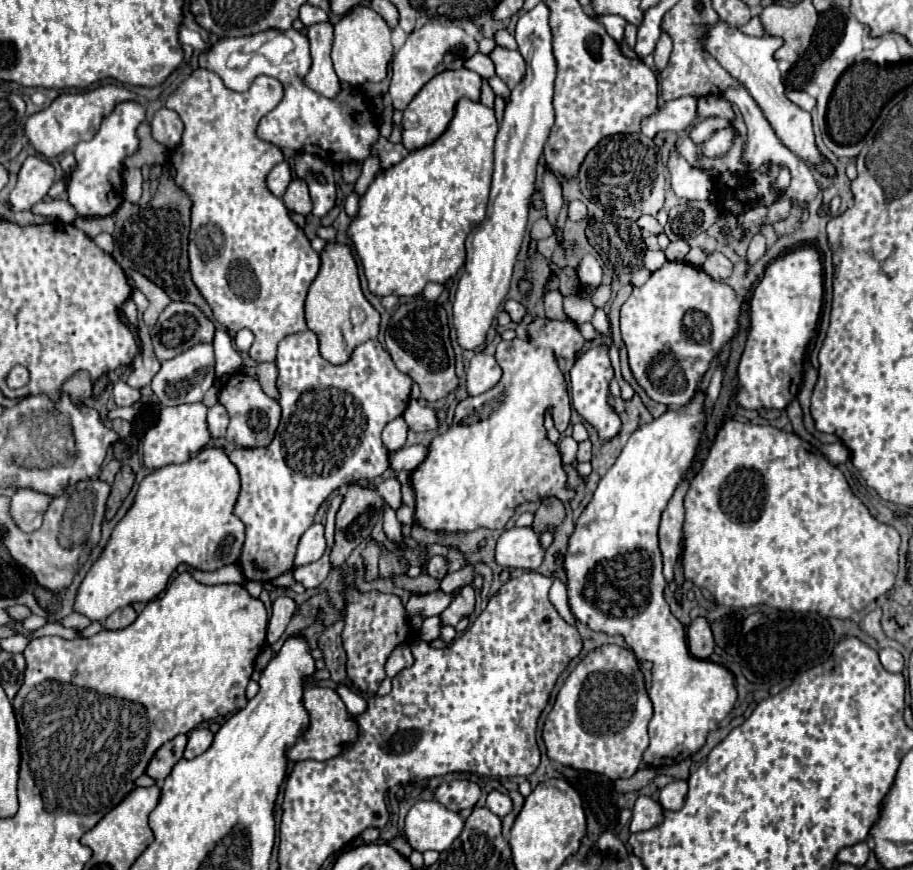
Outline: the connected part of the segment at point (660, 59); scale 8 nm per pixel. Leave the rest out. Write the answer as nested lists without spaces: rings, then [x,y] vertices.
[[[663,32],[661,38],[659,38],[659,42],[657,42],[657,48],[655,48],[655,52],[653,52],[653,56],[655,56],[655,68],[657,68],[659,72],[667,66],[669,56],[671,56],[671,50],[673,50],[671,36],[669,36],[667,32]]]

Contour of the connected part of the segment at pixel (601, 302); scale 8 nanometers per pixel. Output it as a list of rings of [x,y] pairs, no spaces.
[[[611,284],[597,286],[597,290],[593,294],[593,304],[595,306],[605,306],[609,300],[611,300]]]

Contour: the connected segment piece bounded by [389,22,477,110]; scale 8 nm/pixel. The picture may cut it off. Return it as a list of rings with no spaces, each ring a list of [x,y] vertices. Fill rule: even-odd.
[[[427,22],[419,30],[413,30],[407,36],[407,42],[403,44],[403,48],[393,54],[393,62],[391,62],[393,76],[391,76],[391,86],[389,86],[389,96],[393,100],[393,108],[395,110],[405,110],[409,106],[409,102],[417,96],[417,92],[433,76],[437,76],[443,70],[461,68],[461,62],[475,52],[477,52],[477,40],[467,36],[465,30],[459,28],[459,26]]]

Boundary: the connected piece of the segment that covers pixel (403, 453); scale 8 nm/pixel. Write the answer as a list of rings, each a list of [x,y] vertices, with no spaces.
[[[413,444],[407,448],[401,448],[395,458],[393,458],[393,468],[397,472],[401,470],[415,470],[415,466],[419,466],[425,458],[427,458],[428,450],[421,444]]]

